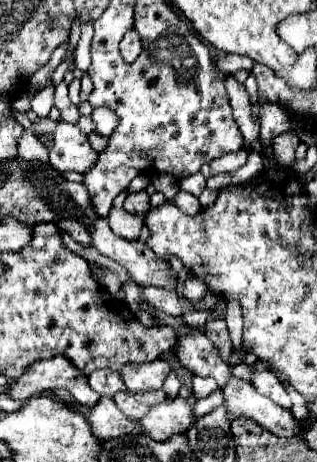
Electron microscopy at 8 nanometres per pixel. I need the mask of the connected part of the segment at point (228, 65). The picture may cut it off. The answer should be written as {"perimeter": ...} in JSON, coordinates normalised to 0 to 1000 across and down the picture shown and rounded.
{"perimeter":[[[703,117],[685,126],[685,147],[691,156],[703,156],[710,165],[741,160],[748,152],[779,152],[792,156],[792,147],[804,143],[804,134],[792,126],[760,126],[748,117]]]}

